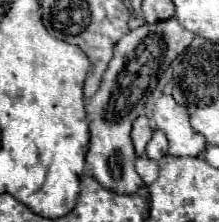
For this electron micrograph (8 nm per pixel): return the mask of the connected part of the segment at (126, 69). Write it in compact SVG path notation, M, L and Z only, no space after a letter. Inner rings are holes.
M172 17L154 25L146 23L118 41L114 57L102 75L98 93L86 103L86 113L90 117L90 147L86 153L86 163L92 171L92 177L106 189L116 193L136 193L144 185L134 171L136 155L130 139L130 129L140 115L148 93L156 89L160 67L168 67L192 43L192 39L194 33L184 29Z

